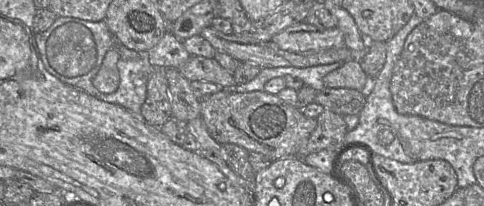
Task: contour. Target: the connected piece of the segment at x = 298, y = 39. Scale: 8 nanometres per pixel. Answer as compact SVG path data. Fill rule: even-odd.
M306 22L291 25L272 37L279 48L293 53L315 52L346 47L337 28L323 28Z

